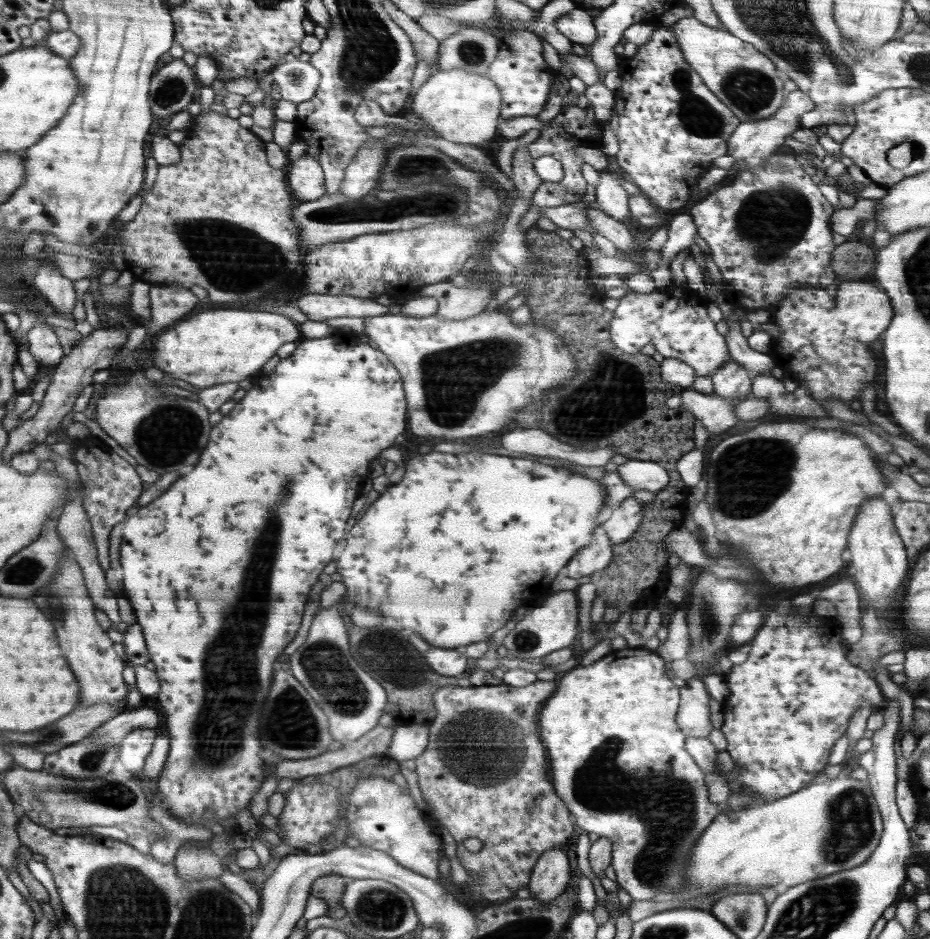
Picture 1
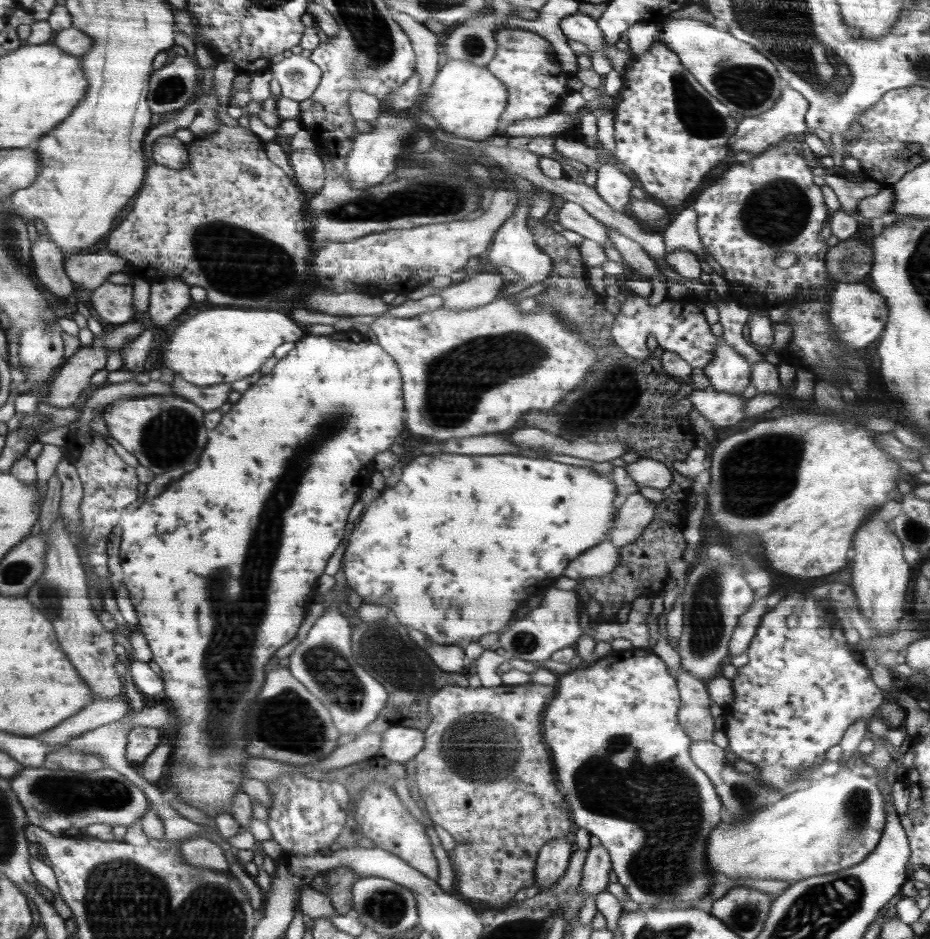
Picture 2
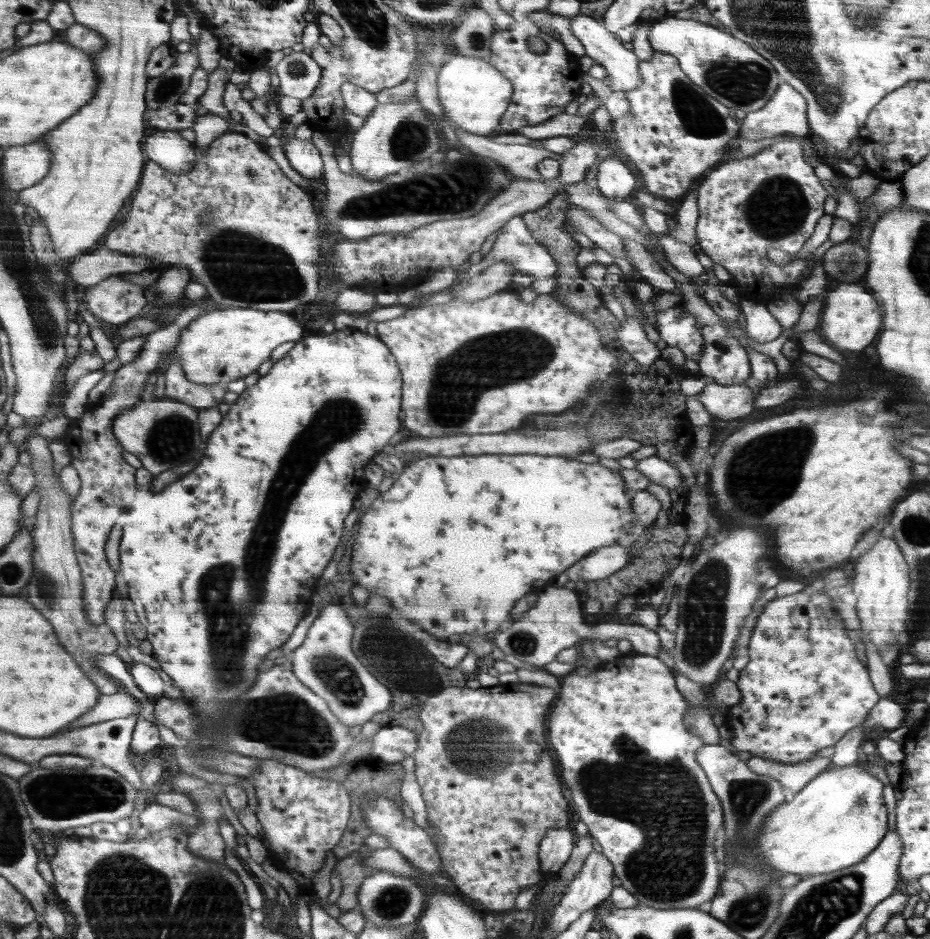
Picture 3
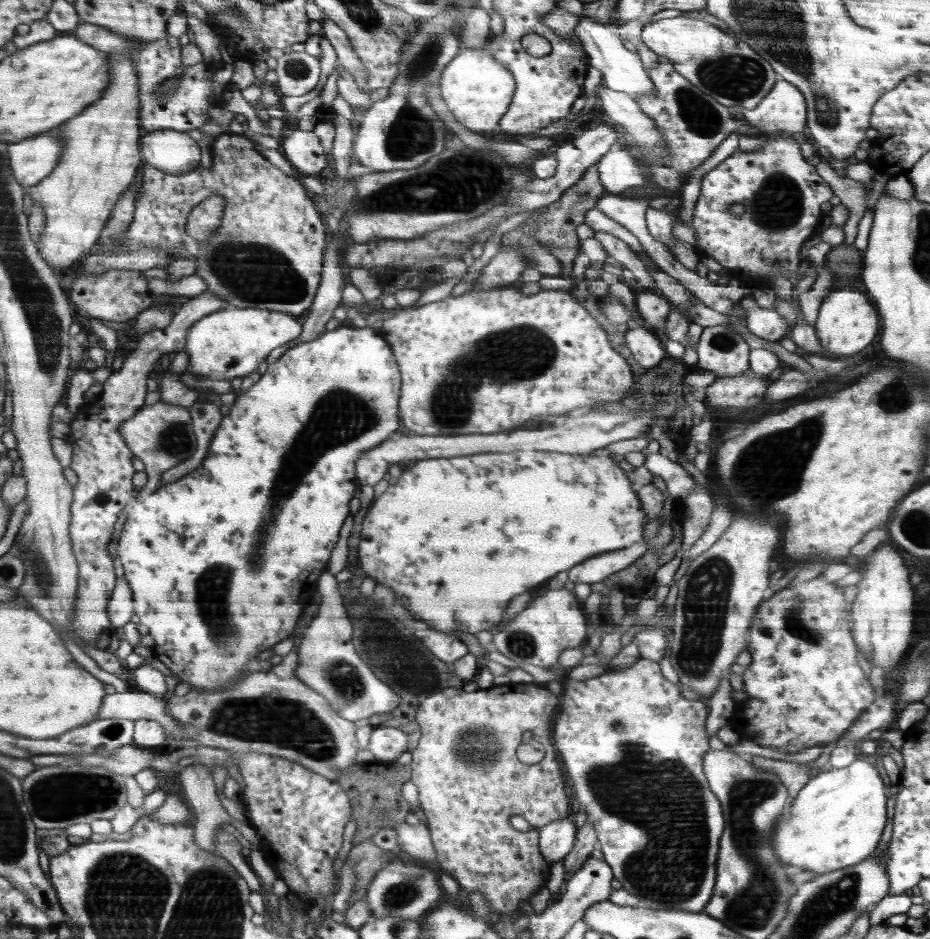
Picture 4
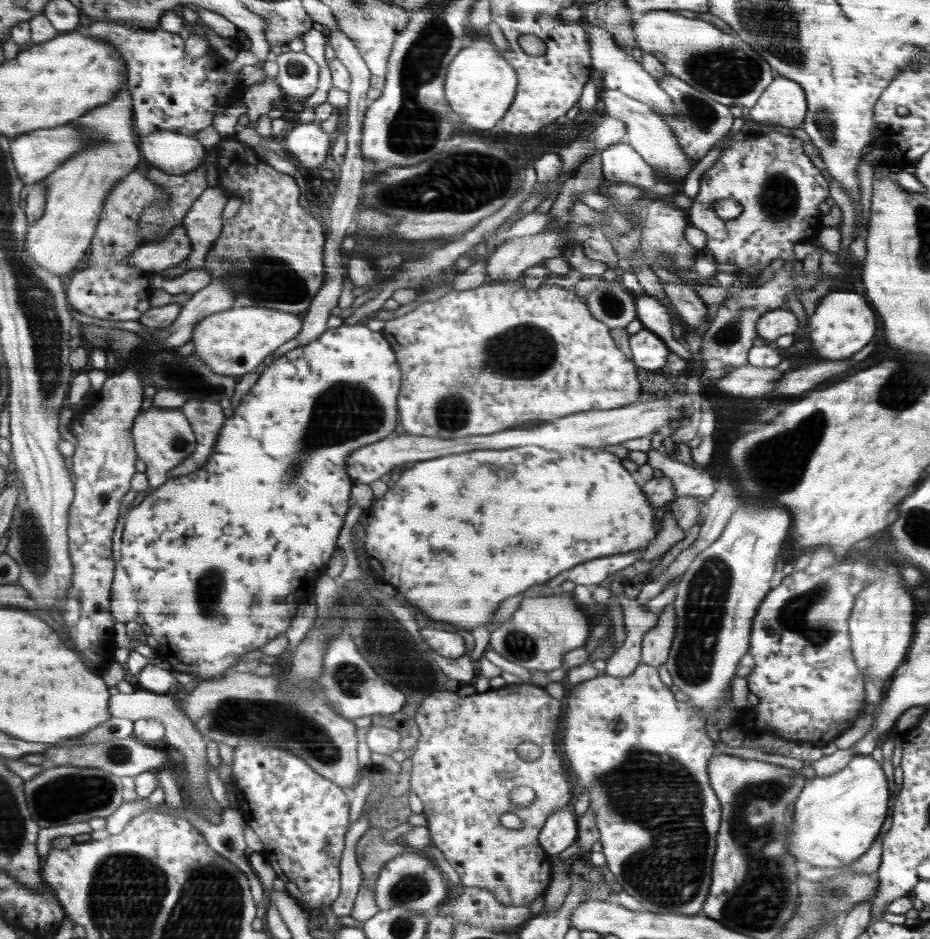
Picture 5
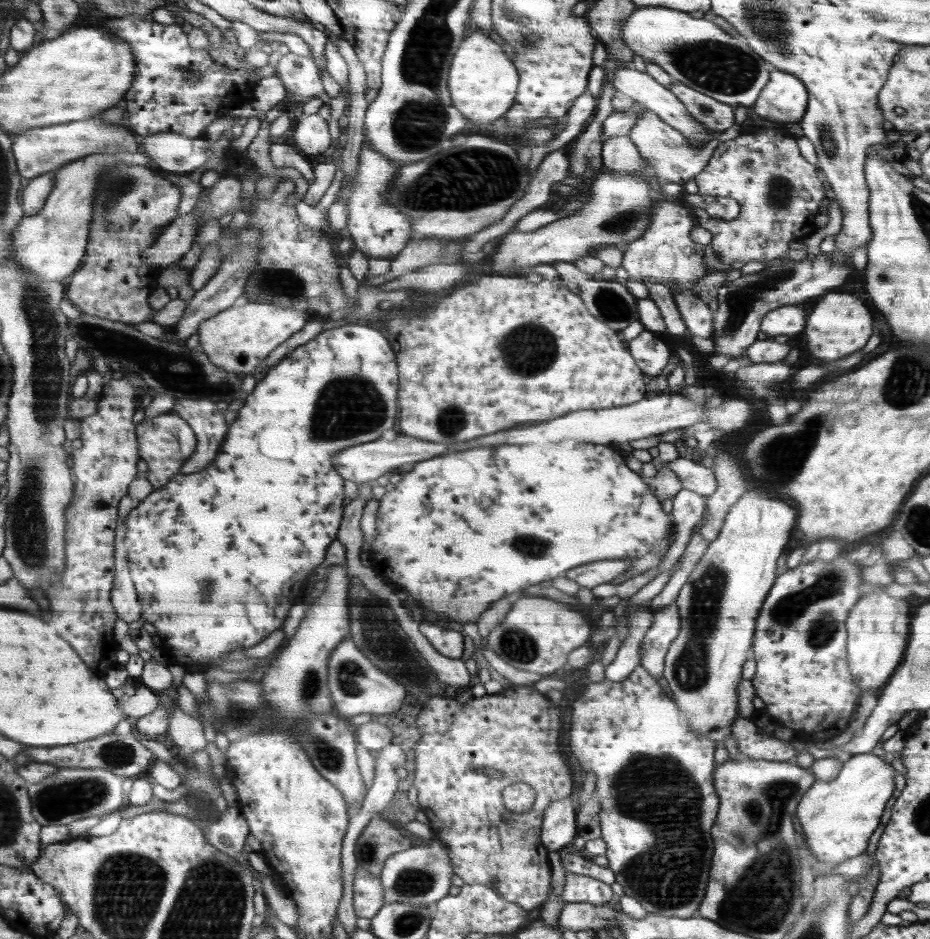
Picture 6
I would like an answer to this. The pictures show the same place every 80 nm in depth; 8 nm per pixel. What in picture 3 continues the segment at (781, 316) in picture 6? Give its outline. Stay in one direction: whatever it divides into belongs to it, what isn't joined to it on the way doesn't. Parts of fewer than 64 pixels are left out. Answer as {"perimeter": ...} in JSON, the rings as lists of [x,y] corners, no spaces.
{"perimeter":[[[741,298],[740,306],[745,314],[747,336],[752,340],[763,344],[780,336],[783,326],[765,305]]]}

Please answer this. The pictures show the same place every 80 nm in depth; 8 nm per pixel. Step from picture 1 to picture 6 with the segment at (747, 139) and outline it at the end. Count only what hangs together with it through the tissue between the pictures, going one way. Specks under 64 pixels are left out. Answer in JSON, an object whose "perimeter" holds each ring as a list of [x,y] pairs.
{"perimeter":[[[777,68],[760,91],[754,114],[778,123],[798,123],[807,113],[810,92],[798,76]]]}

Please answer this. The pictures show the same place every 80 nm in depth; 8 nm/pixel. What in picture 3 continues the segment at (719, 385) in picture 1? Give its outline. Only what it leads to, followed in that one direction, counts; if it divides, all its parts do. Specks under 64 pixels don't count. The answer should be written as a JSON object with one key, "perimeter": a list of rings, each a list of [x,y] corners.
{"perimeter":[[[724,325],[704,327],[705,344],[698,364],[700,375],[720,385],[744,385],[751,379],[751,359],[741,337],[733,337]]]}

